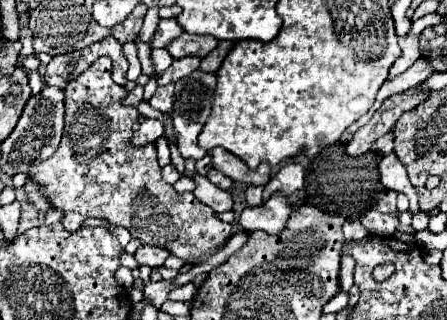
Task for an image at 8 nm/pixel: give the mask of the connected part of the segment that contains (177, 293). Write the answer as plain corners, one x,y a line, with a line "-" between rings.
189,282
189,284
185,284
185,286
179,286
179,288
175,288
175,290
171,290
169,292
169,300
191,300
193,296
195,296
195,292
197,292
197,288

